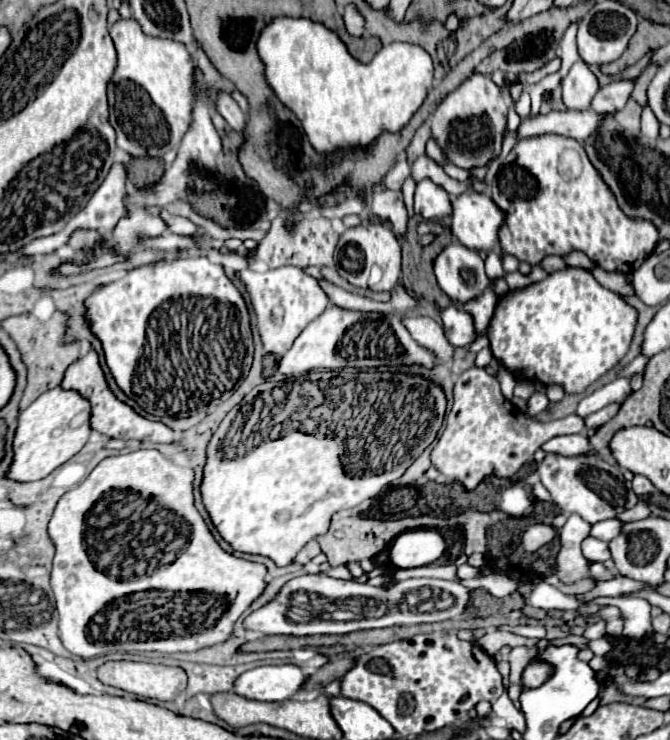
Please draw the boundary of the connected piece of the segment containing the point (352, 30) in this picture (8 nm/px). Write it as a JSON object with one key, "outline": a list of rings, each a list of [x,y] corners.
{"outline":[[[352,5],[346,7],[344,19],[346,19],[346,31],[348,31],[352,37],[360,37],[360,35],[364,33],[364,19],[356,13],[356,9],[354,9]]]}

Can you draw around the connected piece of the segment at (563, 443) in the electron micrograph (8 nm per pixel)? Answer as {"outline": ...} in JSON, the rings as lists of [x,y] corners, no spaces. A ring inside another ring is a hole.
{"outline":[[[564,435],[558,439],[550,439],[546,447],[542,447],[544,453],[564,455],[564,457],[578,457],[578,455],[596,455],[590,447],[590,441],[586,435]]]}

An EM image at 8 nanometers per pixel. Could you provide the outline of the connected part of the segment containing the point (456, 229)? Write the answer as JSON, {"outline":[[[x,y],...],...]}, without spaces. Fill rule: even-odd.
{"outline":[[[462,193],[452,199],[450,215],[452,235],[474,251],[490,251],[498,245],[498,227],[504,223],[504,213],[482,193]]]}

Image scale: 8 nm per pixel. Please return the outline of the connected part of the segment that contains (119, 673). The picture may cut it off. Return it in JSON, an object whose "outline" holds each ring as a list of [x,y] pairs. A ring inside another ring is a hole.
{"outline":[[[108,661],[98,667],[98,679],[104,685],[118,687],[122,691],[134,693],[142,699],[160,699],[172,701],[180,695],[188,685],[188,675],[182,667],[168,667],[168,665],[154,665],[154,663],[132,663],[132,661]]]}

